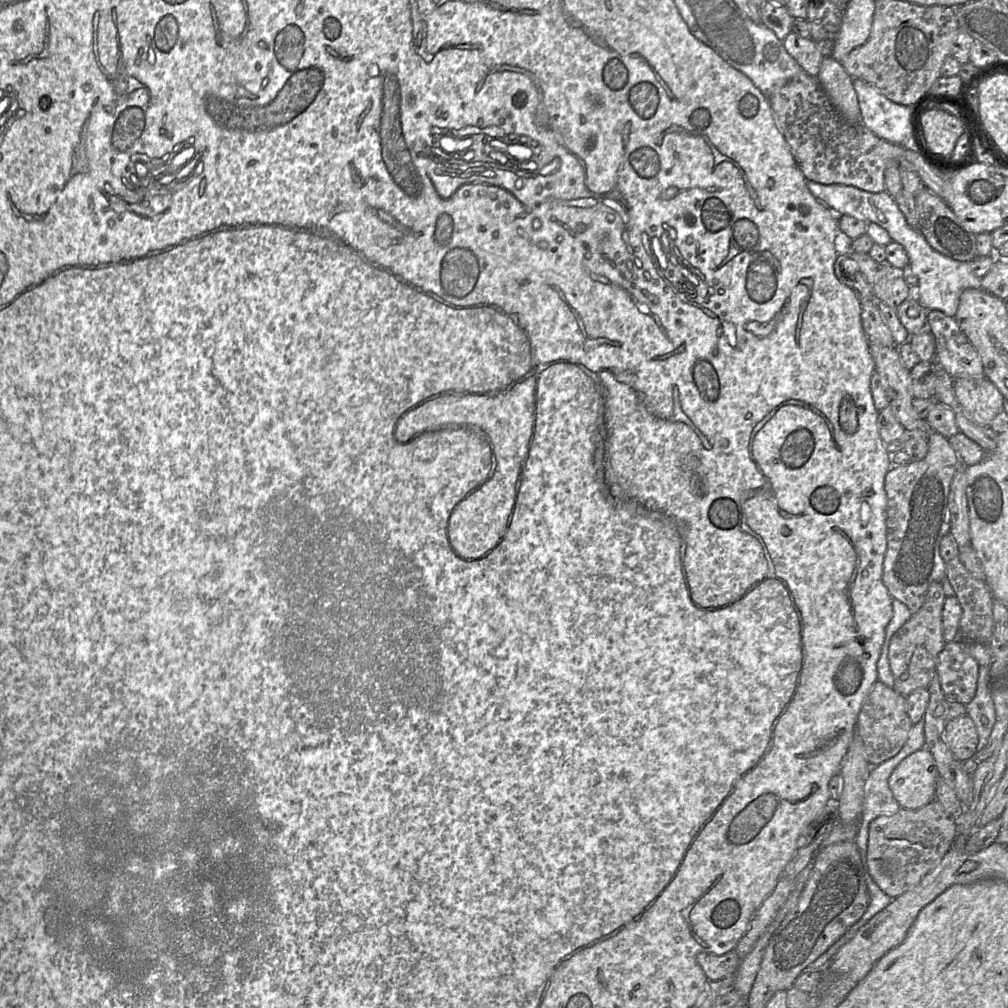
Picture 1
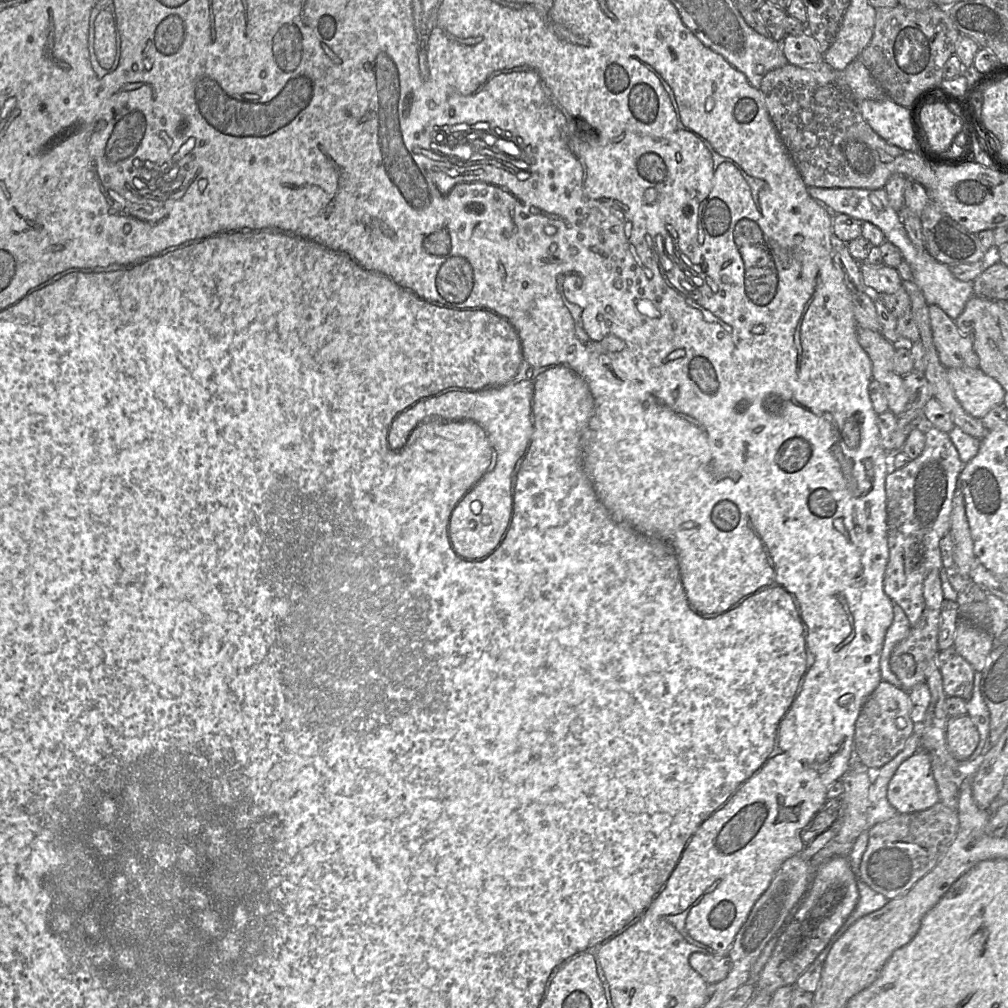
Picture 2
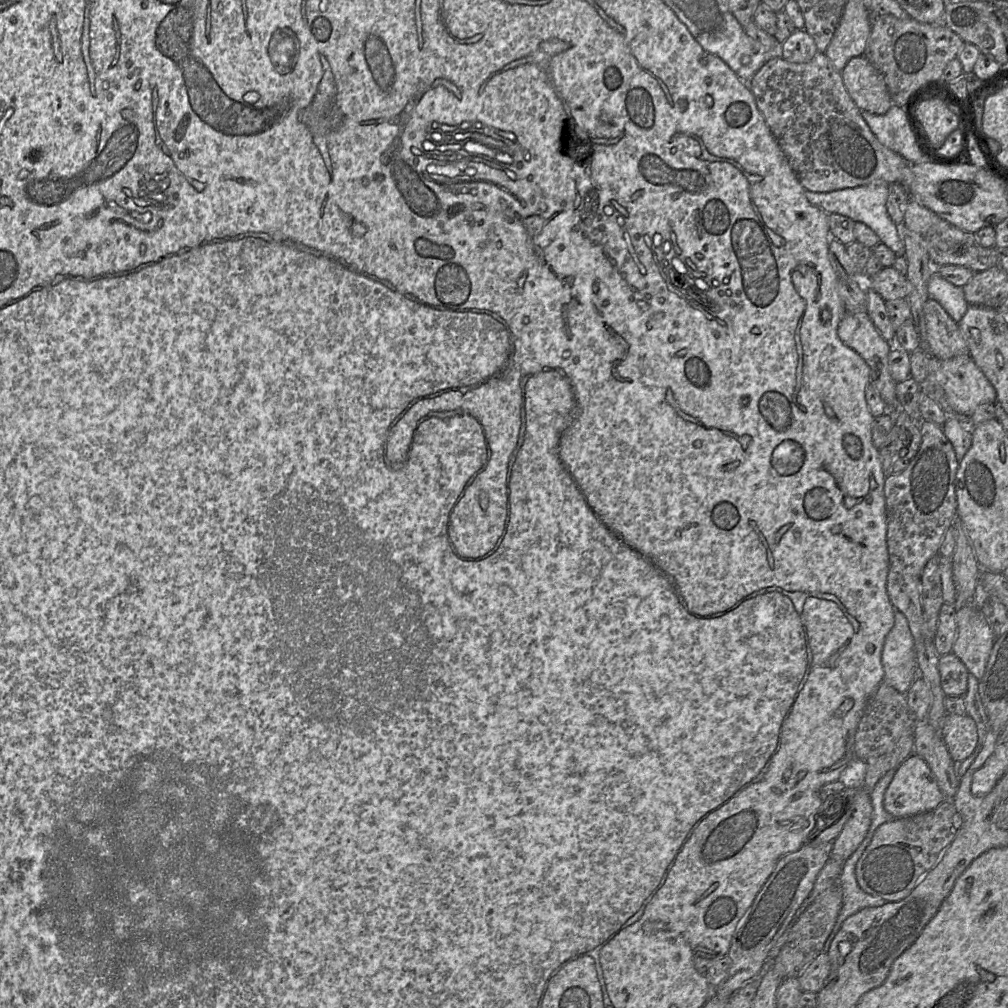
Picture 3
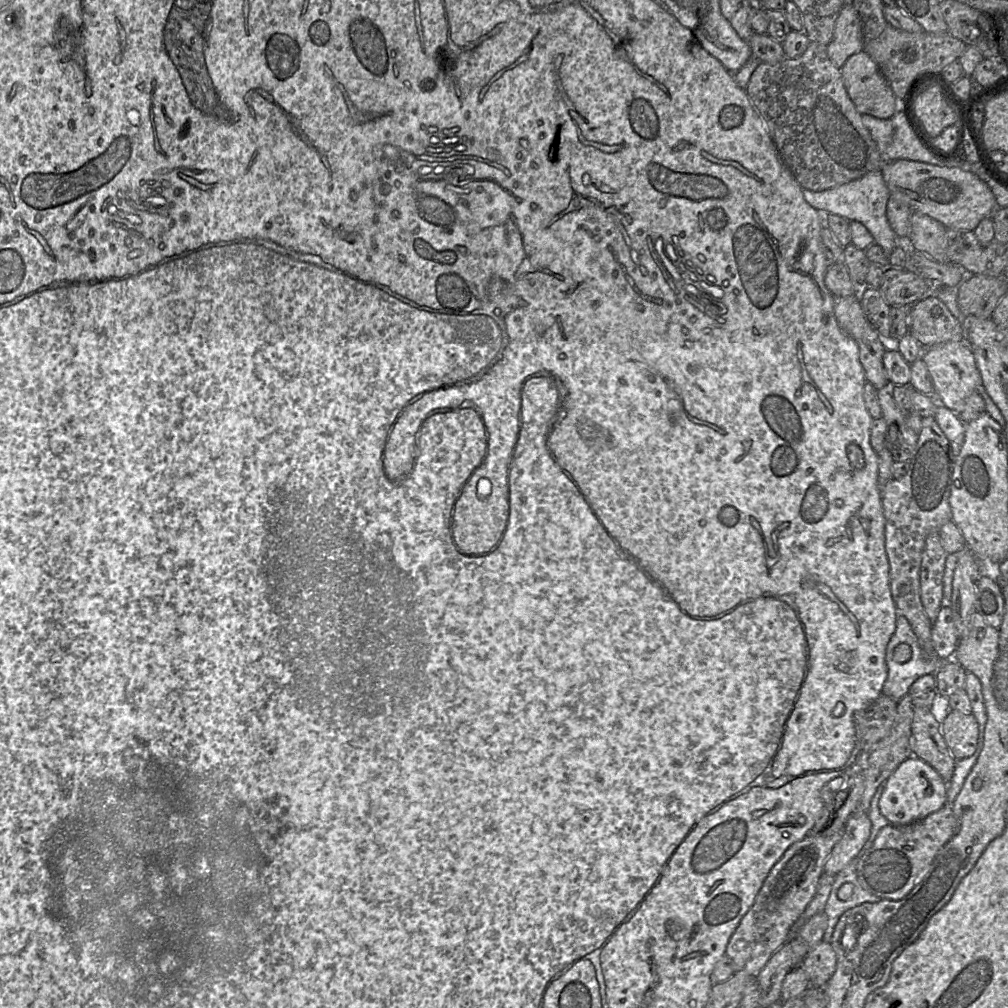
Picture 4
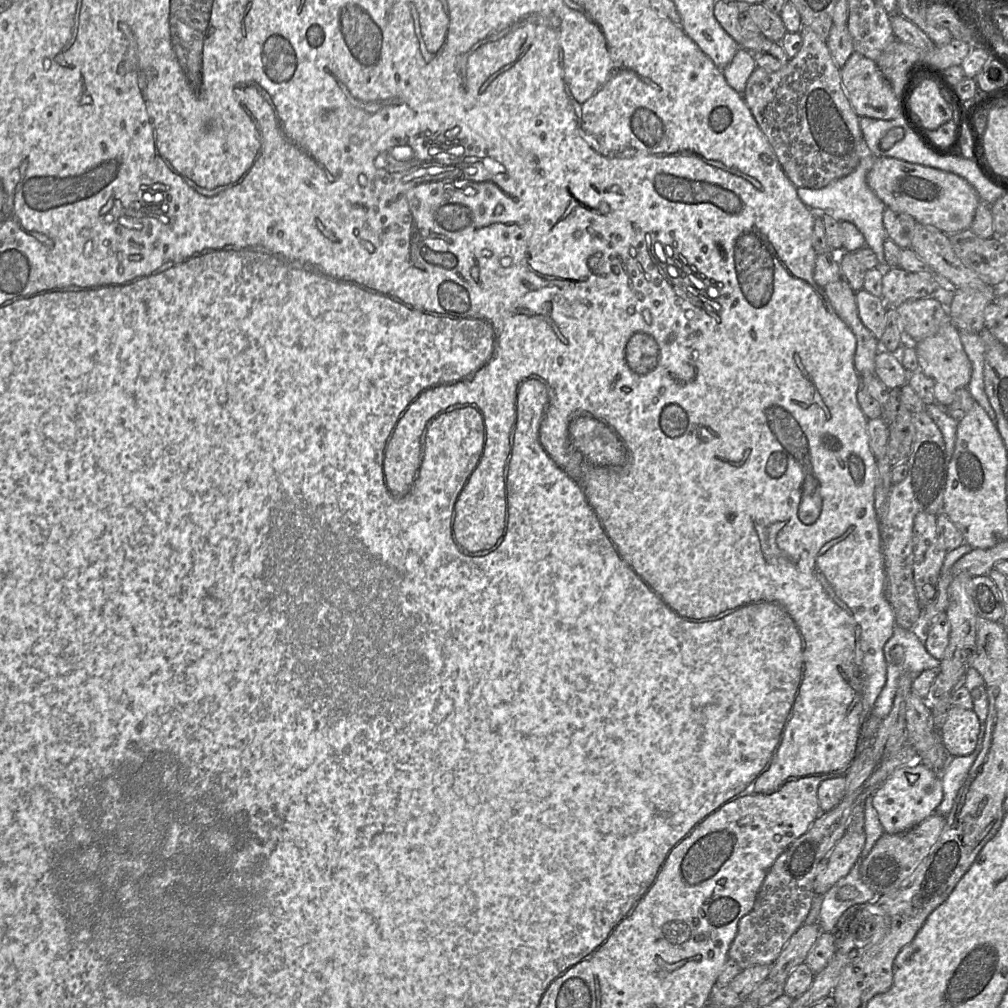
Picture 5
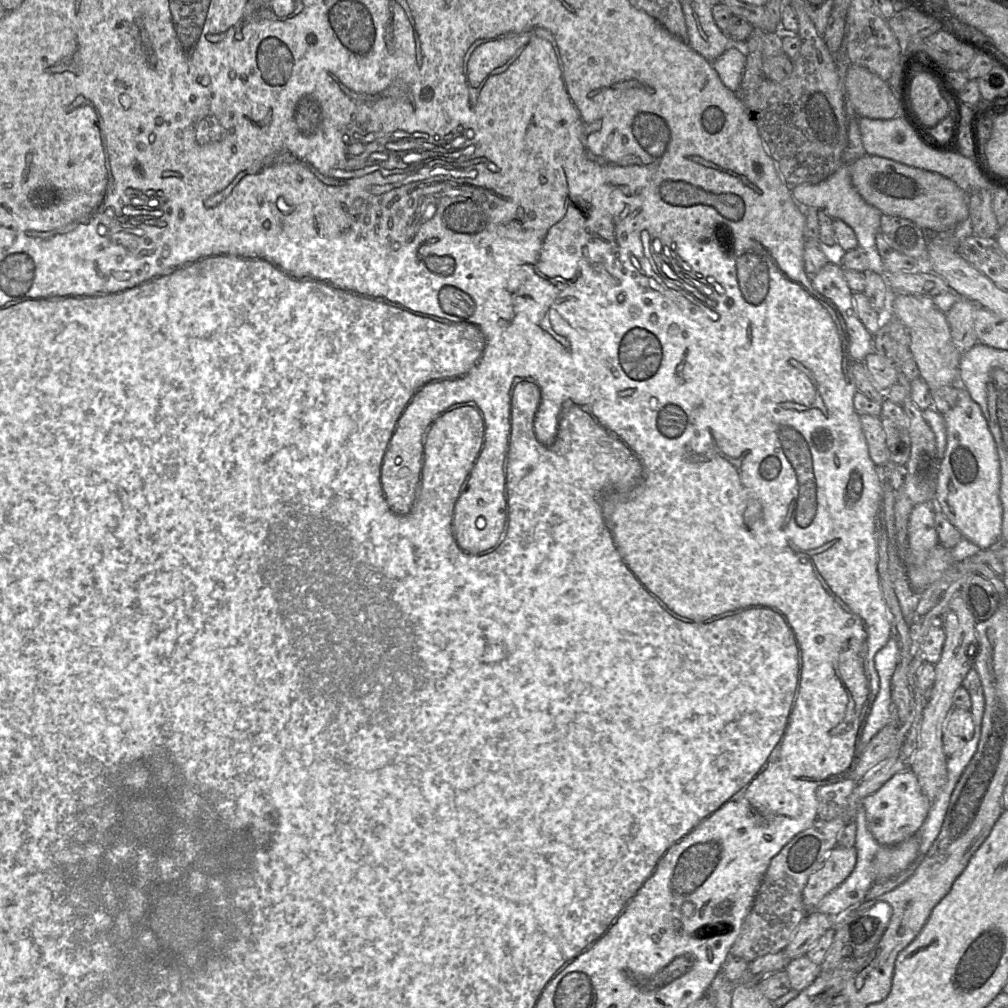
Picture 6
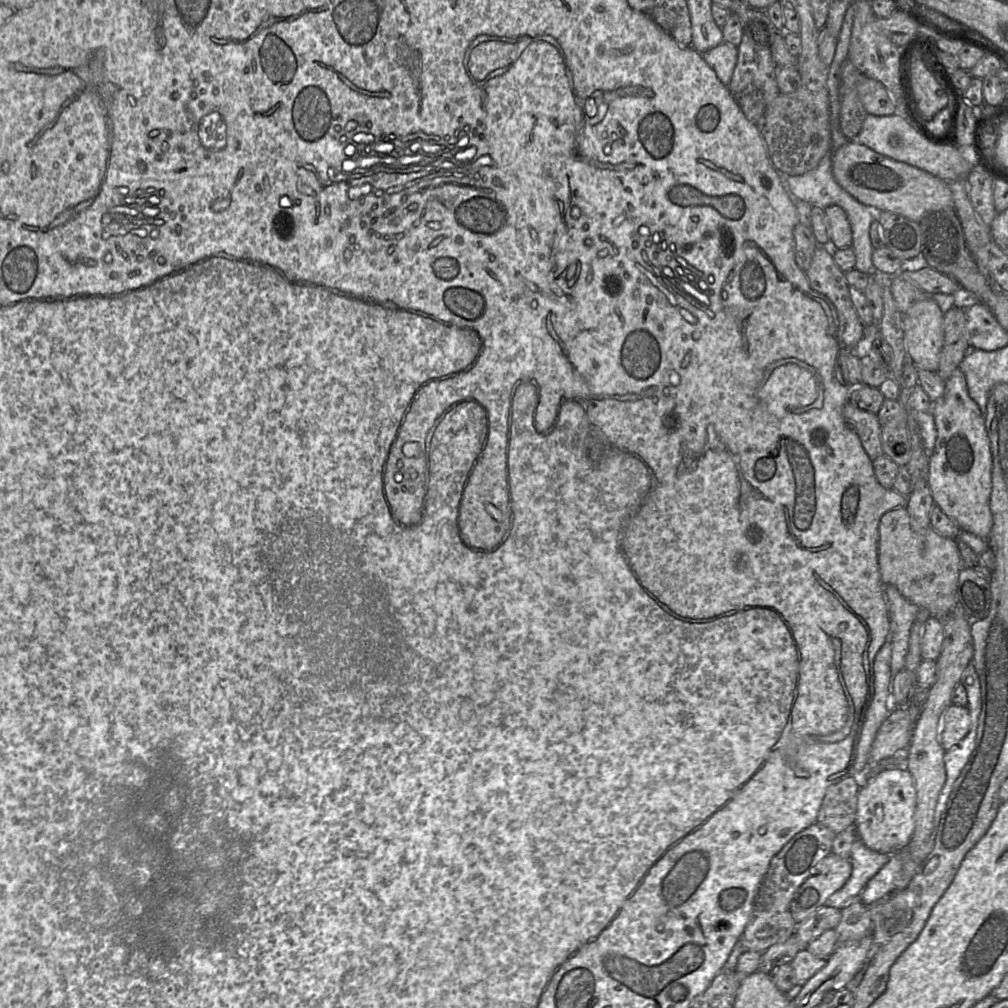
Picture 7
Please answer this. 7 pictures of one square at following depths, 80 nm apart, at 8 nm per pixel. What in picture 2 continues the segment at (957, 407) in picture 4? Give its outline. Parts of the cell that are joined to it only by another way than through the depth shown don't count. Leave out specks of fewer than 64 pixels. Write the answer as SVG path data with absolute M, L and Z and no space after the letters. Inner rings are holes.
M947 368L947 374L953 393L966 411L974 418L983 418L991 409L1003 404L1004 390L993 378L978 368Z

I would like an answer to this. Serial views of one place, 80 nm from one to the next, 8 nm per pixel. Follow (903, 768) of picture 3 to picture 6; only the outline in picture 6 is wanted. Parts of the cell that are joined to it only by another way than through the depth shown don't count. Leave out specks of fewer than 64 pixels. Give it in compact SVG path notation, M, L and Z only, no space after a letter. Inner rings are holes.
M911 769L894 774L879 790L862 800L867 826L881 845L896 845L917 835L930 811L932 802L923 794Z

